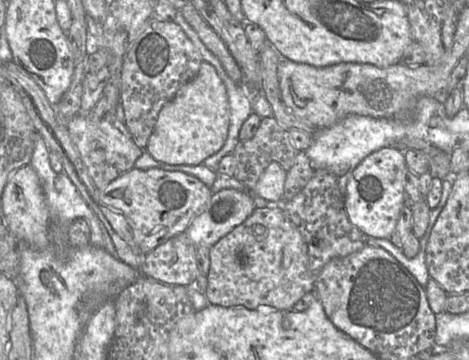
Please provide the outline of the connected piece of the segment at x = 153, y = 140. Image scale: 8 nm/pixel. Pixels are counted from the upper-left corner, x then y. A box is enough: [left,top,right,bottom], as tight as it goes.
[145,61,229,165]

